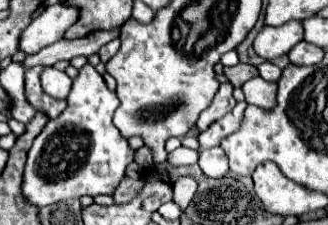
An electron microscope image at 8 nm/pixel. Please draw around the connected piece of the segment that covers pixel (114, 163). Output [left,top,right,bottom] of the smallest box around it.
[22,63,136,207]

